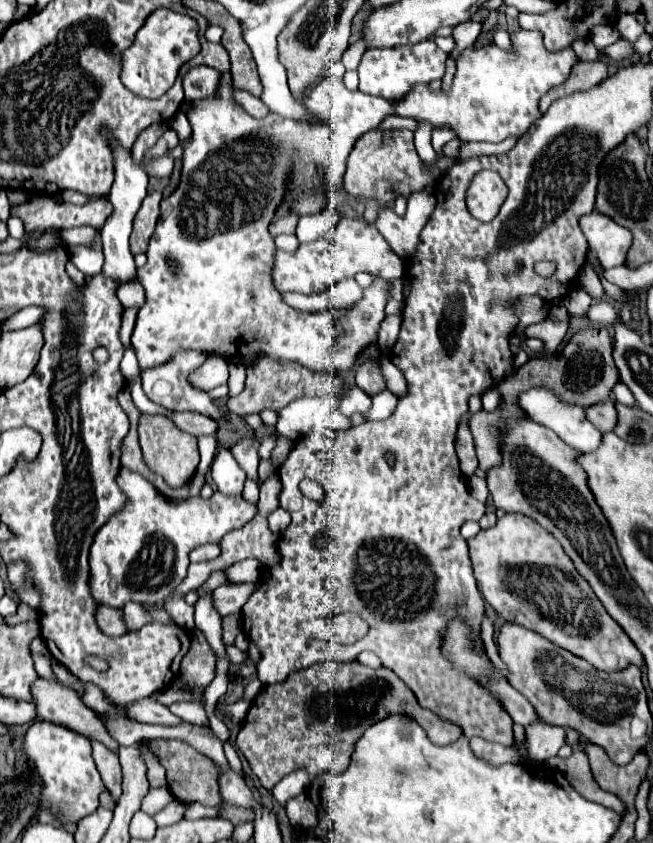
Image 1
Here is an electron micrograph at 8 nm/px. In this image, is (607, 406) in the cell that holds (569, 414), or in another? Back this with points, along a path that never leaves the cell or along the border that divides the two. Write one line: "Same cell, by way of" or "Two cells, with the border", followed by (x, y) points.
Two cells, with the border (585, 408), (586, 417), (603, 434)

